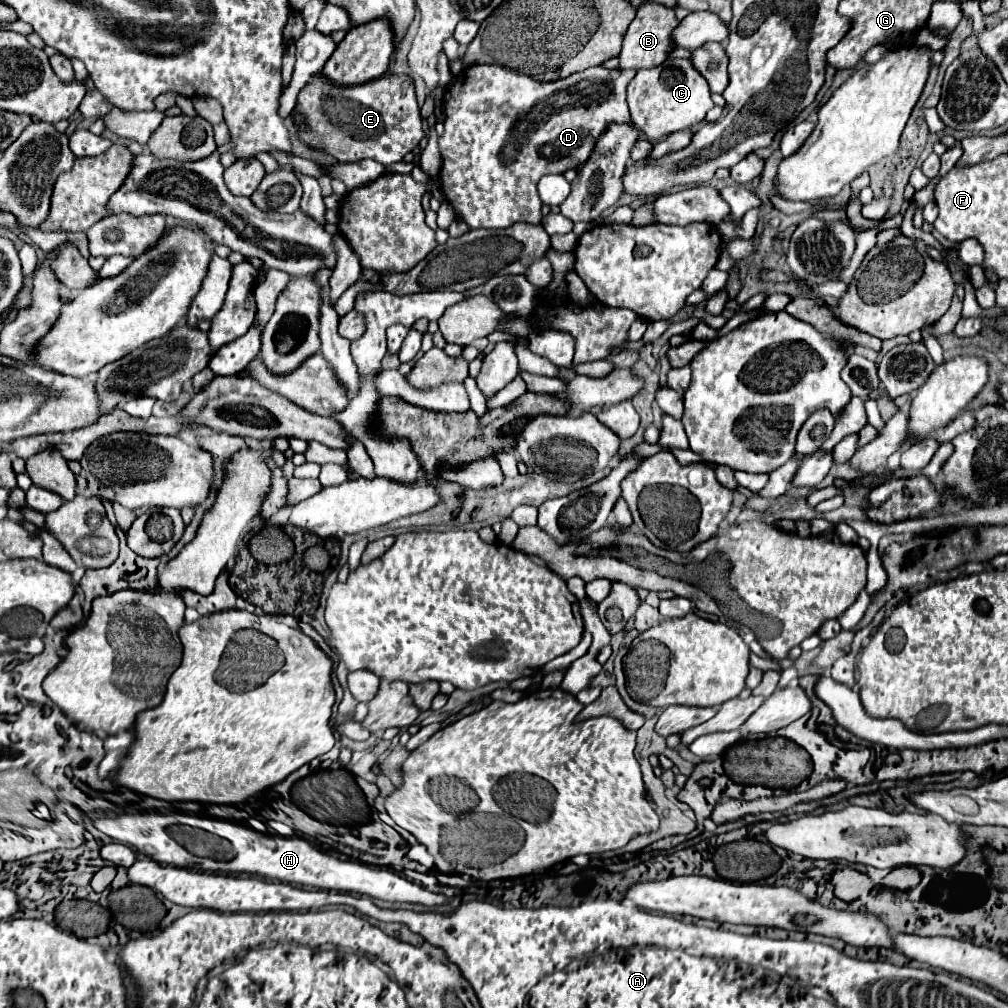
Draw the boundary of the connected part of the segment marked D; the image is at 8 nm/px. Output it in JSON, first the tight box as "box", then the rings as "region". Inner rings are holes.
{"box":[439,65,635,229],"region":[[[471,65],[455,75],[443,97],[445,131],[439,137],[439,151],[443,157],[439,179],[441,191],[457,217],[461,217],[471,229],[505,229],[517,221],[533,225],[541,223],[543,215],[537,181],[547,173],[565,173],[567,169],[585,163],[597,135],[601,135],[611,121],[629,123],[625,87],[635,73],[635,69],[591,67],[581,73],[573,73],[567,79],[541,83],[527,75],[511,73],[501,65]]]}

